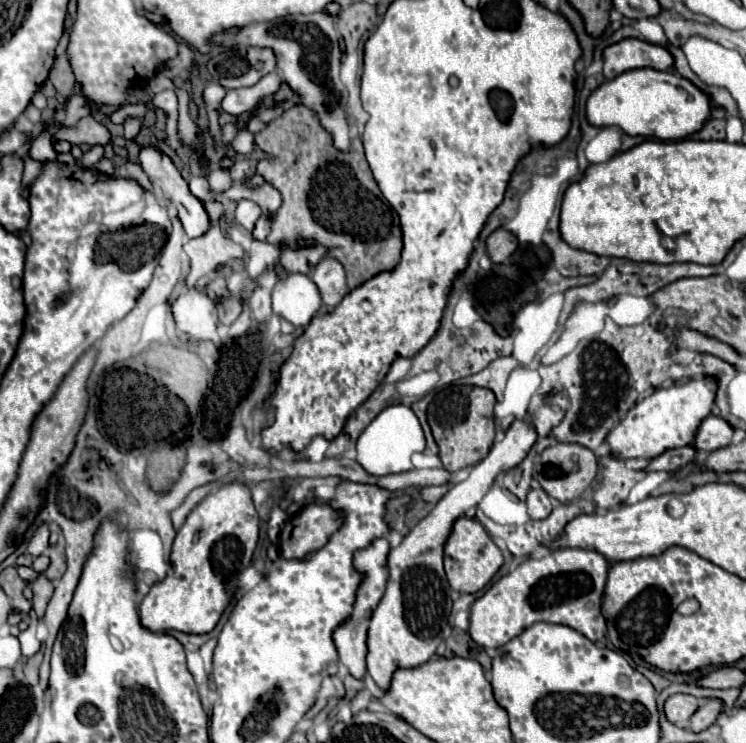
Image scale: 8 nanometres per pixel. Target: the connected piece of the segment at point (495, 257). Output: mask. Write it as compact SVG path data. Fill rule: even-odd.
M496 229L488 239L486 239L486 251L488 257L494 263L502 263L506 257L510 257L514 253L514 249L518 247L516 237L510 231L504 229Z

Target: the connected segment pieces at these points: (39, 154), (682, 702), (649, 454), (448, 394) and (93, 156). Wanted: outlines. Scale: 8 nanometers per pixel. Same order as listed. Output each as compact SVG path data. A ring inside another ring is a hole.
M50 121L48 129L32 141L30 149L28 149L28 157L34 159L34 161L40 161L40 163L48 163L48 161L56 161L56 151L52 149L52 143L50 143L50 137L54 135L54 121Z
M670 695L664 703L664 715L676 727L682 727L698 709L698 699L692 695Z
M694 379L680 387L668 387L654 391L650 397L634 405L628 415L604 437L608 453L618 459L652 459L666 449L692 445L698 423L710 415L714 403L716 383L712 379Z
M446 385L434 395L426 415L428 425L432 429L432 437L440 449L438 457L446 471L460 471L482 461L488 455L496 433L492 419L494 403L496 397L492 391L474 385Z
M94 145L90 151L84 152L81 162L84 167L94 167L104 157L104 149L100 145Z

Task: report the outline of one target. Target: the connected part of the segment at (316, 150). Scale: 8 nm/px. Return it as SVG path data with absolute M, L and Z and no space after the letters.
M294 105L292 109L284 111L260 133L276 133L262 139L262 149L276 149L276 155L272 159L260 161L258 173L282 195L282 205L272 215L272 227L266 237L268 243L292 247L298 241L312 239L312 243L324 245L328 249L326 257L332 257L342 263L346 271L346 285L350 291L378 273L392 271L400 263L402 253L400 219L394 217L388 201L380 193L370 173L360 137L352 139L352 147L348 151L336 149L332 143L332 135L324 131L324 127L320 127L320 119L316 119L316 115L312 115L312 111L308 111L308 107L304 105Z

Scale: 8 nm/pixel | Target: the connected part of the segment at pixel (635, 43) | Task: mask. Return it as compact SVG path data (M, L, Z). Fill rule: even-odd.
M622 39L614 45L608 45L602 51L602 57L604 57L602 75L606 81L630 69L640 69L640 67L670 69L672 67L672 55L664 47L658 47L640 39Z

